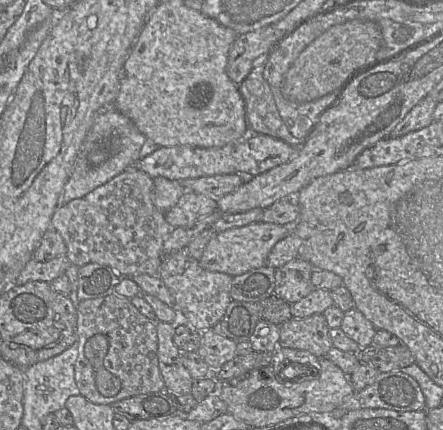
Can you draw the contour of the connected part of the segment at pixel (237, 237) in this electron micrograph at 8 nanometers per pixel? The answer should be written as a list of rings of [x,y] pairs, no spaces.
[[[257,222],[242,227],[217,232],[207,244],[200,265],[212,272],[222,272],[232,277],[266,265],[273,246],[291,232],[291,226]]]

